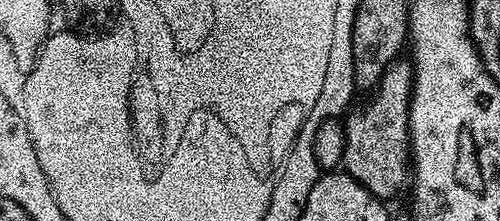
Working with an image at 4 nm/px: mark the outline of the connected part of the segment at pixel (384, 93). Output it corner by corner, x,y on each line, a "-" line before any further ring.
394,60
382,75
380,84
367,94
368,101
362,102
356,110
353,108
344,125
343,168
354,180
362,183
366,191
381,199
394,196
403,187
404,180
410,177
408,112
412,106
413,80
413,62

